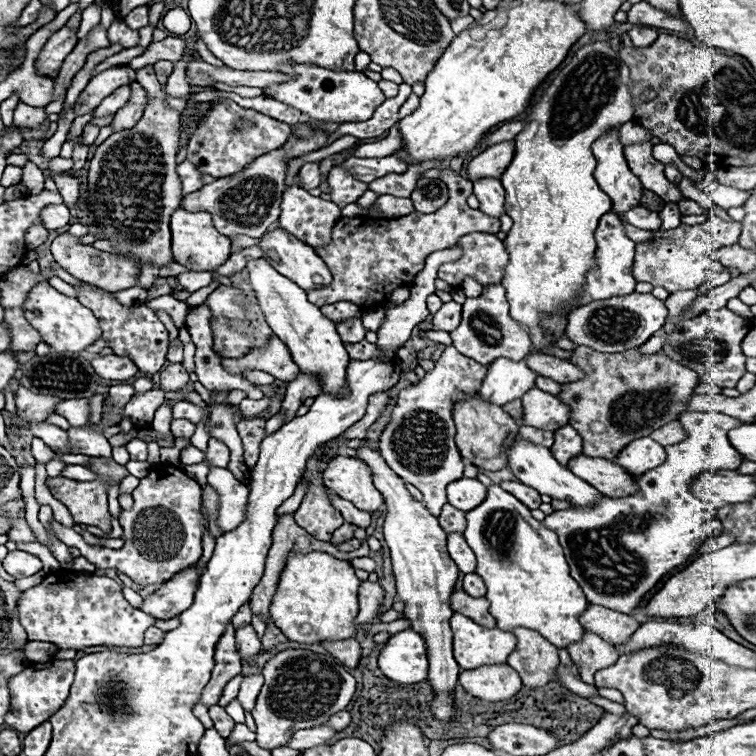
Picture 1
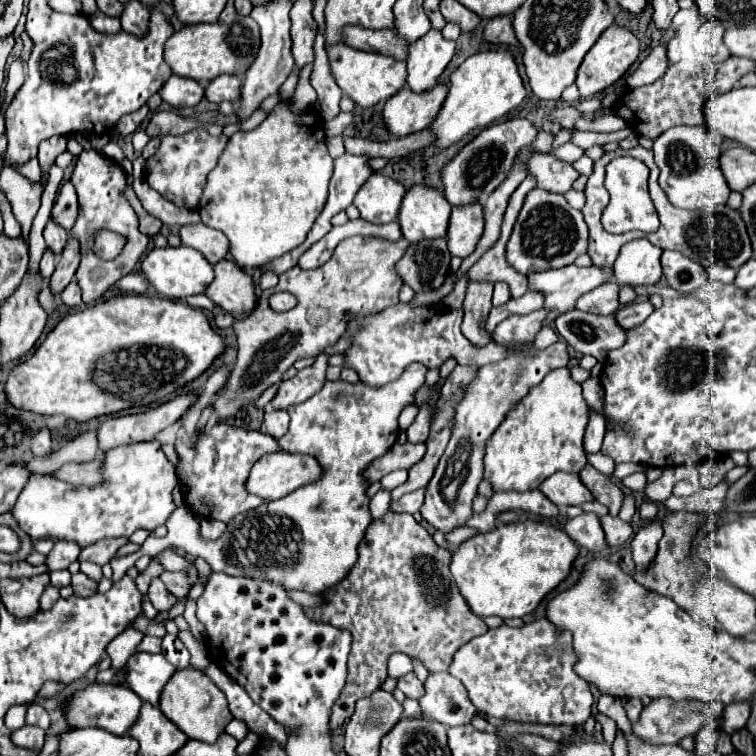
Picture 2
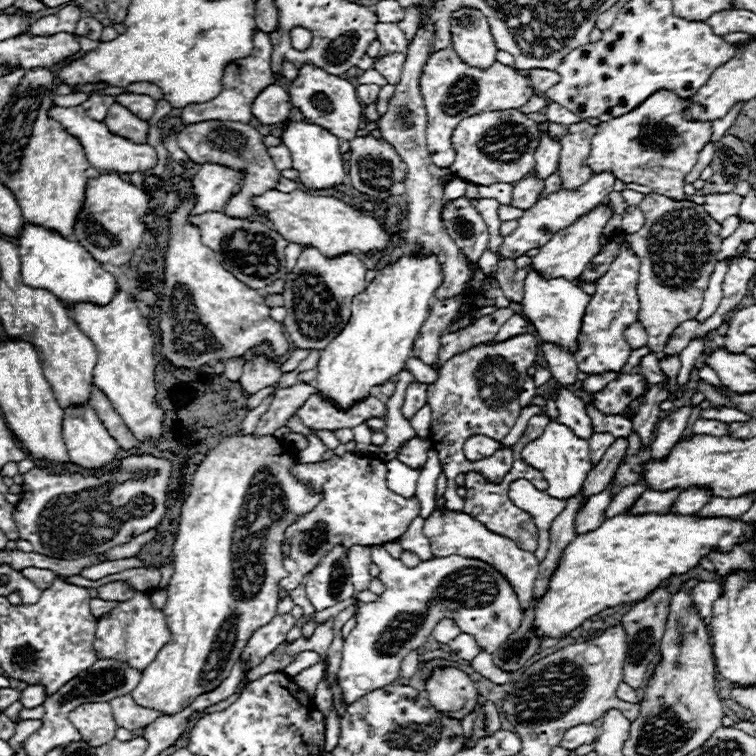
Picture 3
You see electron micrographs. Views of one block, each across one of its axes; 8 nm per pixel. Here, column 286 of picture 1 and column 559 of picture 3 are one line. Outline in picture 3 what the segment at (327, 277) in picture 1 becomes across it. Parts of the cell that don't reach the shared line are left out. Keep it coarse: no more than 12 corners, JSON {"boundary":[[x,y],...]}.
{"boundary":[[610,204],[594,208],[532,258],[544,278],[576,280],[600,250]]}

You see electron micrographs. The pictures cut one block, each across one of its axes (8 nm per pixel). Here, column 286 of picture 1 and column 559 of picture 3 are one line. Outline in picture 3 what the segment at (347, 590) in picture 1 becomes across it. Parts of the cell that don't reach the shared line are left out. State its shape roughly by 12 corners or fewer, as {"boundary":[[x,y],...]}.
{"boundary":[[618,514],[564,548],[536,602],[562,638],[642,600],[708,550],[752,542],[730,518]]}

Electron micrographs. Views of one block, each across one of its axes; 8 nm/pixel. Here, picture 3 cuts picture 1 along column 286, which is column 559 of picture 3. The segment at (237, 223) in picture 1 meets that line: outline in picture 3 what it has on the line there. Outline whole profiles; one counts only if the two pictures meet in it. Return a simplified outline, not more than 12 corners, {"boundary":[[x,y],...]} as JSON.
{"boundary":[[568,126],[558,169],[561,189],[575,189],[594,175],[584,160],[596,126]]}

